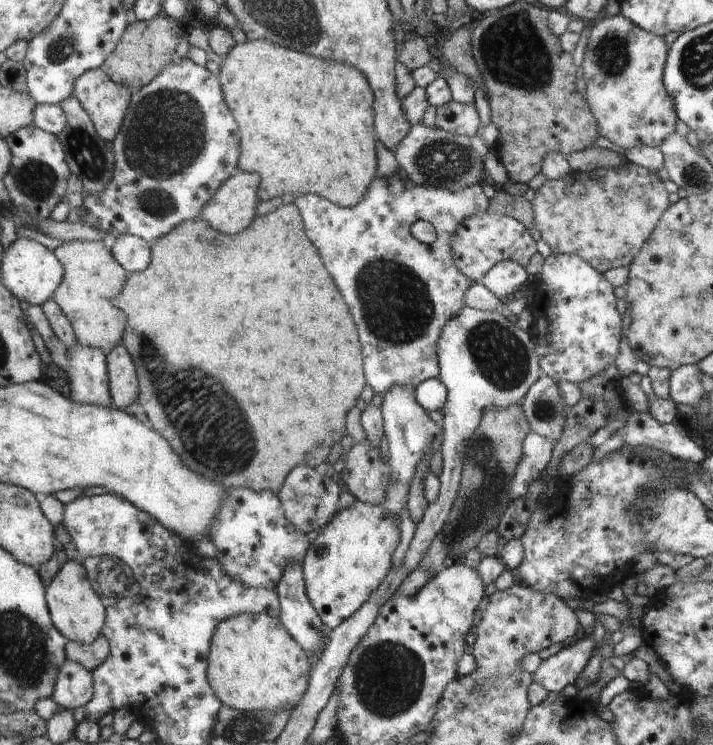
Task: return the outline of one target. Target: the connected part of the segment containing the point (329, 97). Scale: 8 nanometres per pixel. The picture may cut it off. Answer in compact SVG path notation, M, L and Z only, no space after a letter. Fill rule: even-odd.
M256 39L236 43L223 58L218 76L223 96L228 108L232 108L244 140L239 170L263 176L258 192L261 201L306 192L324 196L341 207L355 207L364 199L376 172L377 142L372 128L374 90L360 69Z

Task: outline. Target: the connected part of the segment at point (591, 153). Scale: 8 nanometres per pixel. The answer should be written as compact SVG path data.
M593 145L583 151L575 152L568 156L568 159L572 171L584 172L597 168L616 168L626 161L626 158L620 153L614 152L614 150Z

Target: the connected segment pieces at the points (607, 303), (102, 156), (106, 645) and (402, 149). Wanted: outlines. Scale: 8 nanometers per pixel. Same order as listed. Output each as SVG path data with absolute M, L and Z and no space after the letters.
M552 252L545 258L540 273L536 275L533 292L534 298L527 308L533 316L531 336L542 374L548 375L556 384L560 381L584 383L595 378L598 372L616 360L620 348L622 318L616 312L612 284L594 266L579 256Z
M74 94L59 105L66 115L67 123L58 137L66 150L66 157L70 163L72 174L78 175L80 182L82 182L82 190L86 190L88 195L101 193L113 177L115 158L112 152L112 143L105 141L96 132L92 119Z
M103 634L94 643L80 644L76 641L68 641L67 655L69 659L84 665L84 668L98 669L110 654L110 641Z
M422 122L411 125L410 134L393 148L399 168L406 172L414 184L445 188L453 193L482 180L482 159L472 150L470 137L430 128Z

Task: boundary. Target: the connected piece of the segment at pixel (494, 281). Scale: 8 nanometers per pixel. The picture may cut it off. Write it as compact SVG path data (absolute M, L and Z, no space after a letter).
M505 260L496 263L491 268L490 273L482 280L484 286L494 293L500 300L514 294L516 290L521 290L520 286L526 282L526 271L520 263Z

